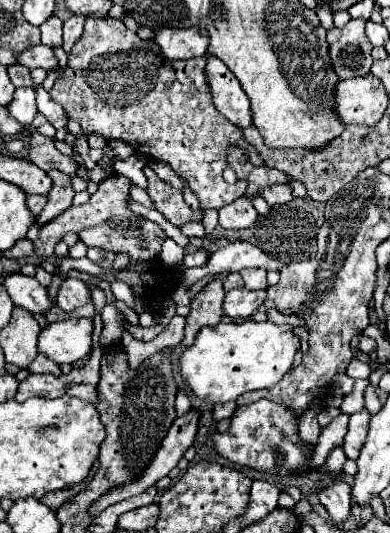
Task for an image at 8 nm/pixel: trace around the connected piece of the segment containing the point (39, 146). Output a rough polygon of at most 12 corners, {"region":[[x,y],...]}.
{"region":[[31,133],[29,161],[43,171],[77,171],[71,157],[59,153],[53,139]]}

